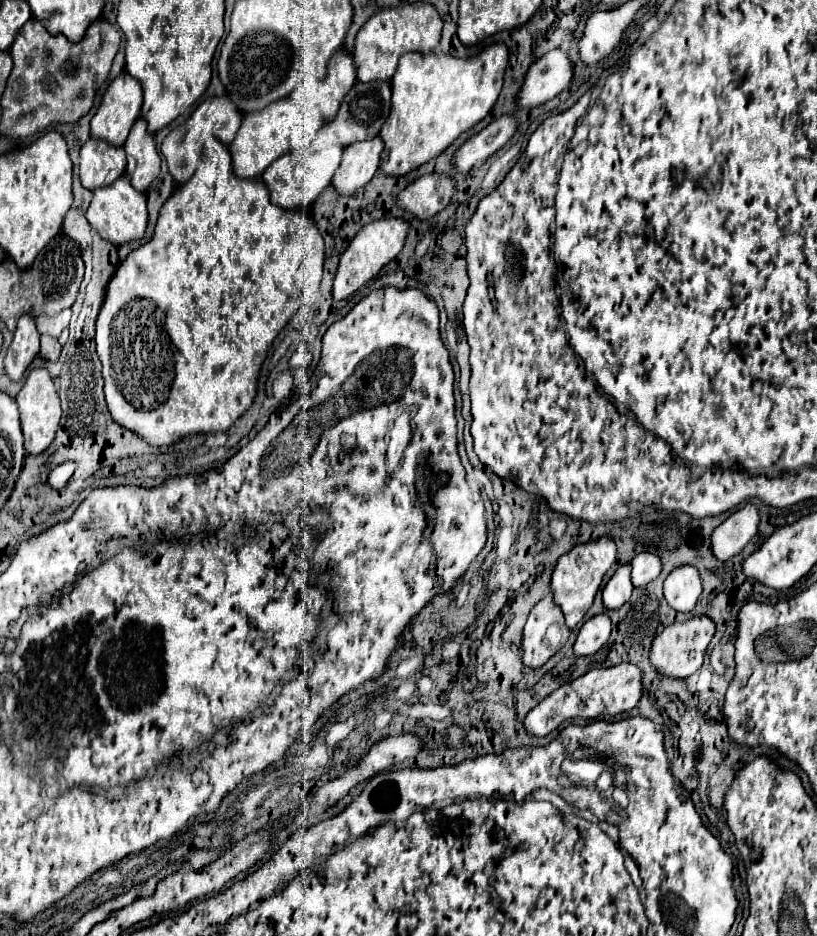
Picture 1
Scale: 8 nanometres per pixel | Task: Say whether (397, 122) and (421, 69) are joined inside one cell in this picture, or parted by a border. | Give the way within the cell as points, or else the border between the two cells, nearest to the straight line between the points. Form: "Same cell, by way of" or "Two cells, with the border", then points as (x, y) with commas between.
Same cell, by way of (394, 116), (416, 99)

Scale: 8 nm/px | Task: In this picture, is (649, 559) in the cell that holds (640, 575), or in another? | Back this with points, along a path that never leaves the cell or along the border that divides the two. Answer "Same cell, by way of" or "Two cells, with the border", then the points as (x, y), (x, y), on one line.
Same cell, by way of (642, 566)

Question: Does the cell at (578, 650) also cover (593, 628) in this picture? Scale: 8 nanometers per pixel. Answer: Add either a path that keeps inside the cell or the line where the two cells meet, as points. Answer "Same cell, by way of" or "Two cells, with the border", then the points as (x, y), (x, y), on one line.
Same cell, by way of (582, 648)

